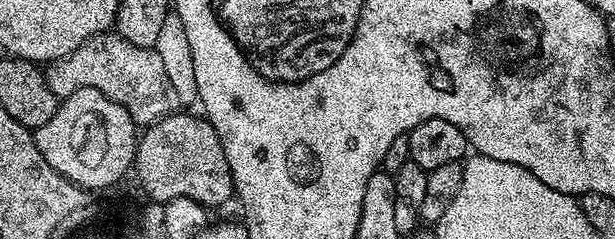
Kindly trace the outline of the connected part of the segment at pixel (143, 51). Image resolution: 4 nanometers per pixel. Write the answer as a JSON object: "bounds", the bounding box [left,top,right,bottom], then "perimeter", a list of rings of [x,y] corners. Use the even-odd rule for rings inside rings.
{"bounds":[45,34,176,126],"perimeter":[[[103,34],[93,36],[86,40],[72,54],[68,54],[59,60],[49,61],[45,65],[46,81],[52,90],[52,94],[59,98],[65,98],[73,94],[76,90],[91,88],[100,90],[108,98],[112,98],[120,106],[124,106],[130,111],[130,117],[139,126],[149,126],[161,120],[163,116],[169,116],[175,111],[176,101],[172,82],[168,82],[168,73],[164,70],[164,62],[160,59],[160,54],[153,48],[141,48],[132,46],[123,36],[117,34]]]}

